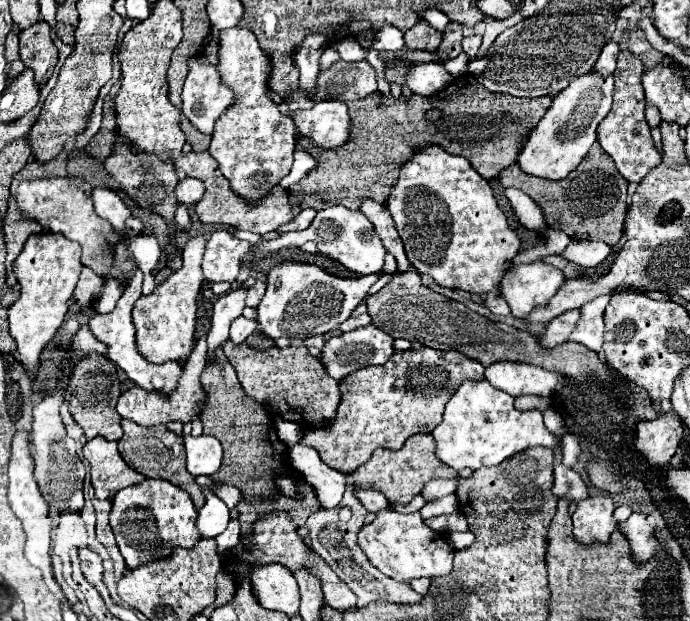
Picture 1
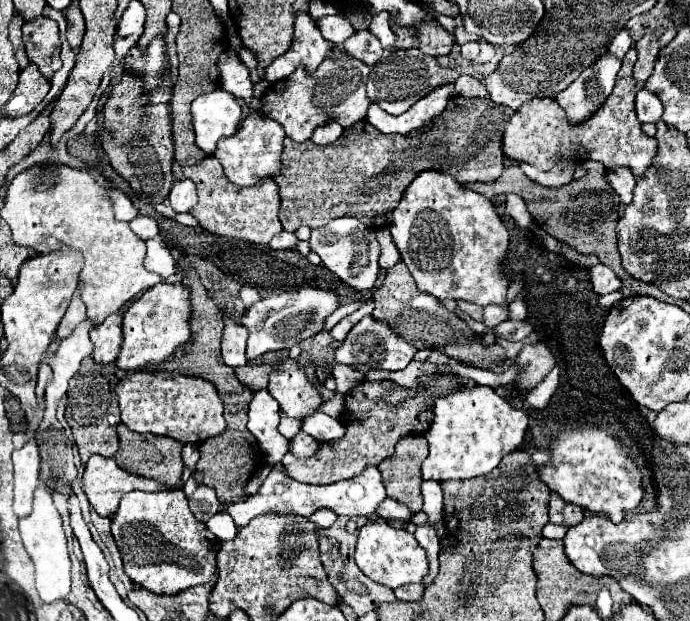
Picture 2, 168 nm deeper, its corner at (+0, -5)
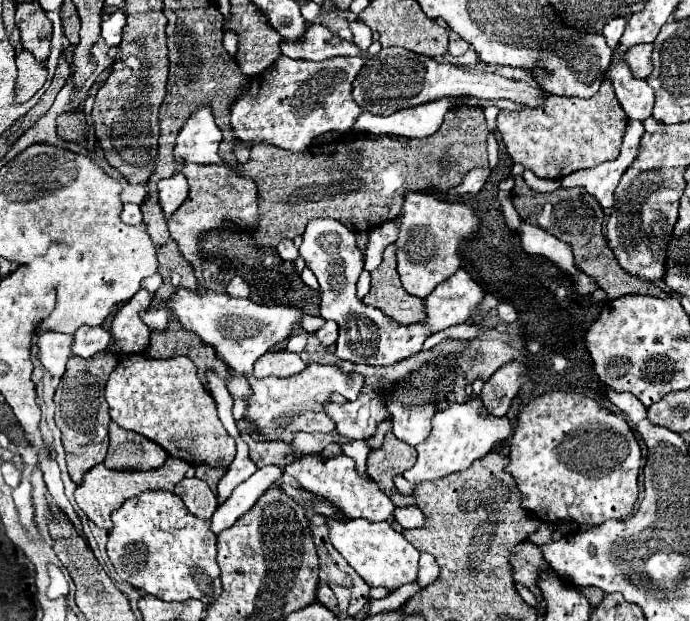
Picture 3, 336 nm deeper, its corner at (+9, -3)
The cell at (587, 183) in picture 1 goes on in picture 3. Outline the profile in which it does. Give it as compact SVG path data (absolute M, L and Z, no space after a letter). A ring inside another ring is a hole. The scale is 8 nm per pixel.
M515 177L515 187L511 193L513 193L513 205L515 205L517 213L521 215L521 219L525 223L543 227L547 233L565 241L573 251L575 267L581 269L583 273L587 273L589 277L593 277L597 281L597 285L609 295L609 299L617 299L617 297L623 297L629 293L645 293L645 295L663 297L663 299L669 297L669 293L665 293L657 283L643 281L643 279L627 273L617 263L613 251L609 249L609 245L603 237L603 215L605 213L599 207L599 203L595 203L595 197L589 195L587 191L583 191L581 187L557 189L553 193L537 193L523 181L523 177ZM545 209L549 209L547 219L541 217L545 213ZM543 223L547 223L547 225L543 225Z

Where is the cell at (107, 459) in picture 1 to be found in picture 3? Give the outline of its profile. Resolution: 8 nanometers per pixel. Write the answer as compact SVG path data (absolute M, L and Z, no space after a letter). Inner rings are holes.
M169 457L159 469L153 469L153 471L131 471L131 473L123 473L123 471L113 471L113 469L107 469L105 465L97 465L93 467L83 483L77 487L75 491L75 501L77 505L83 509L83 513L89 517L89 521L93 521L97 527L105 529L105 531L111 531L113 523L111 523L111 513L115 509L119 509L127 499L131 497L137 497L139 493L143 491L151 491L151 489L161 489L161 491L173 491L173 487L185 477L187 469L191 465L185 463L183 459L175 459L175 457Z

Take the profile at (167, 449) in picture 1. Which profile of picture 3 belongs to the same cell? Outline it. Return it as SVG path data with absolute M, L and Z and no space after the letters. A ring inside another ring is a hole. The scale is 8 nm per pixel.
M109 423L109 451L105 465L117 471L147 471L157 469L167 459L167 453L157 443L151 443L147 437L129 433L117 423Z

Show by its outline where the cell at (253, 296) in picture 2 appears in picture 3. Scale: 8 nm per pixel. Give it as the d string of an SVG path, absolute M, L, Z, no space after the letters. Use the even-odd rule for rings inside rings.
M233 277L227 285L227 293L231 297L247 297L249 295L249 285L243 281L243 277Z

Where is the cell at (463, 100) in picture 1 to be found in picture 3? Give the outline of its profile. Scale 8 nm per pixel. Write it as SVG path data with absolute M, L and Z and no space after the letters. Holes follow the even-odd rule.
M455 107L447 111L443 127L427 139L395 139L395 137L373 137L357 135L351 143L339 139L327 145L313 145L303 153L283 151L271 145L259 145L251 149L249 161L243 165L239 175L255 181L259 189L259 221L251 231L251 237L259 247L275 249L281 239L295 239L303 235L303 227L309 219L331 217L347 225L351 231L369 231L385 221L391 221L399 215L407 191L449 191L461 183L467 171L487 165L487 123L483 109L467 111L467 107ZM353 153L361 159L353 161Z

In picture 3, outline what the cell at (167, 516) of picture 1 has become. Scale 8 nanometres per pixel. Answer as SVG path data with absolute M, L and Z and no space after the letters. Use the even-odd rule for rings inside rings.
M147 491L123 503L113 513L107 553L123 581L163 601L199 599L211 605L223 593L215 561L217 535L211 531L211 521L191 515L175 493Z

